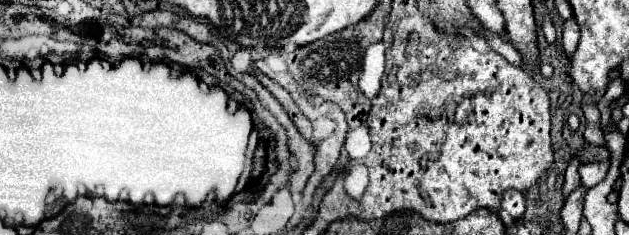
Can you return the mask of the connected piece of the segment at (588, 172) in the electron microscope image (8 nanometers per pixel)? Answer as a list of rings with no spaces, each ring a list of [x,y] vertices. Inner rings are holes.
[[[610,159],[600,161],[600,163],[582,163],[578,171],[580,171],[580,179],[586,185],[586,189],[598,185],[606,177],[608,167],[610,167]]]

